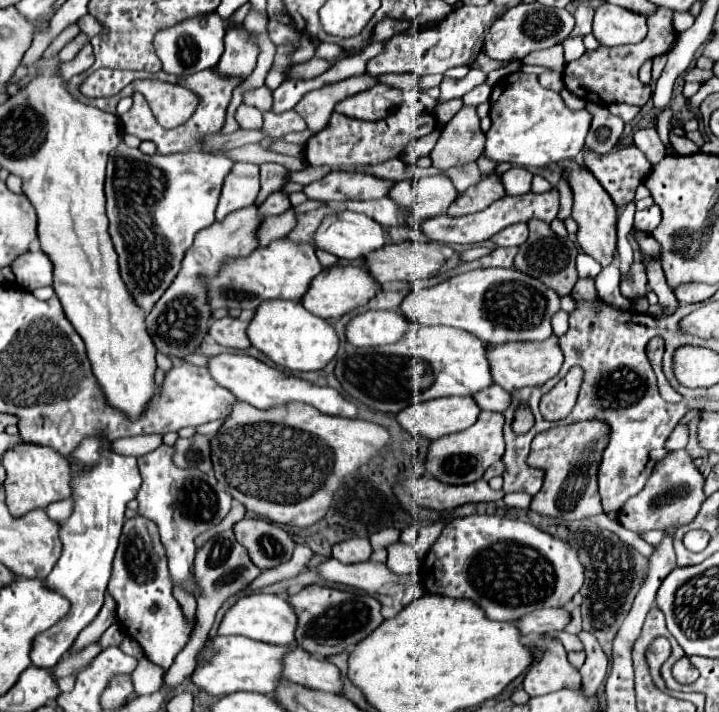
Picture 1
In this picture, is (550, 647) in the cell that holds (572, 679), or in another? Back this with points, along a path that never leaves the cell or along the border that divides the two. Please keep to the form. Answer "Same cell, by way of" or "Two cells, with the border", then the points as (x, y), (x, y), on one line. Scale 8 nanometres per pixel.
Same cell, by way of (558, 664)

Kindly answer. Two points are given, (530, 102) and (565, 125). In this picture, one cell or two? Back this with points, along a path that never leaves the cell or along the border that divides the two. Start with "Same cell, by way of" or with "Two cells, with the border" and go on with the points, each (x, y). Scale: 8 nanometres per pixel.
Same cell, by way of (547, 116)

